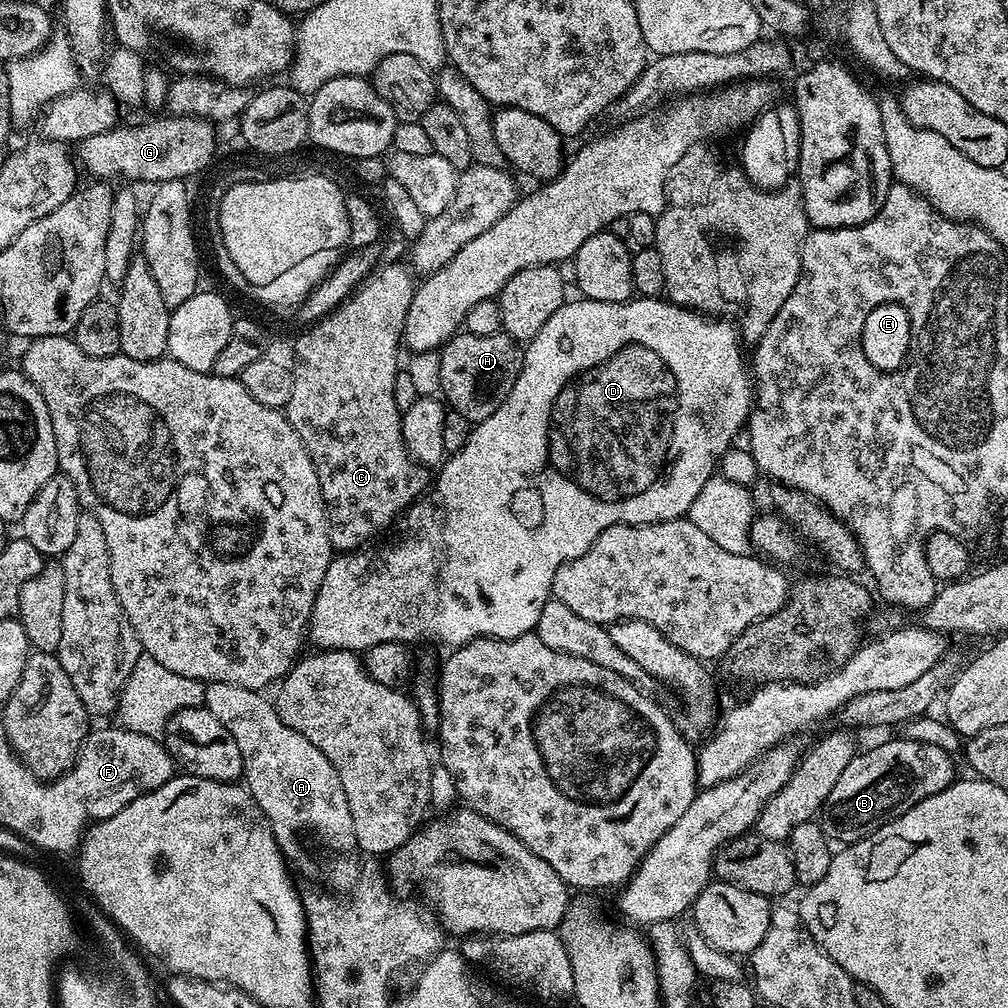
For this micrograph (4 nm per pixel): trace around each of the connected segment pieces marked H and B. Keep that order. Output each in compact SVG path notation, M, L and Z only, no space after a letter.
M466 331L453 336L439 349L438 355L440 392L447 407L473 422L490 418L490 414L494 414L494 410L506 402L524 361L521 345L511 336L479 336Z
M897 738L872 748L869 752L861 751L842 770L834 790L826 798L823 808L818 813L820 829L829 836L845 836L845 841L860 840L874 834L894 818L906 814L918 802L949 788L957 779L953 753L938 745L922 741Z

